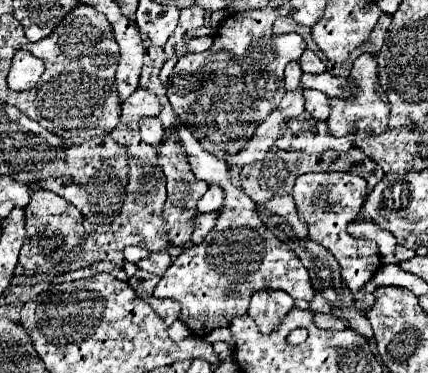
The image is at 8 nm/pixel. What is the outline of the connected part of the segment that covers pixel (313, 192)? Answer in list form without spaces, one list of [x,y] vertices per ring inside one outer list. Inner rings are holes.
[[[329,171],[329,173],[305,173],[295,181],[295,187],[291,191],[297,213],[299,217],[307,223],[309,235],[313,241],[319,245],[327,247],[335,259],[341,265],[341,275],[347,287],[357,293],[361,287],[379,271],[381,267],[381,257],[379,257],[379,247],[375,241],[365,241],[365,239],[355,239],[353,235],[347,233],[349,221],[359,213],[359,207],[363,205],[363,199],[367,197],[367,183],[363,177],[353,175],[353,173],[339,173],[339,171]]]

